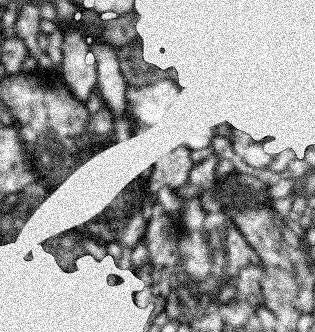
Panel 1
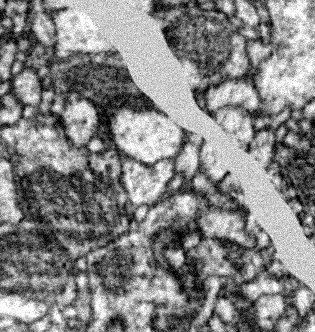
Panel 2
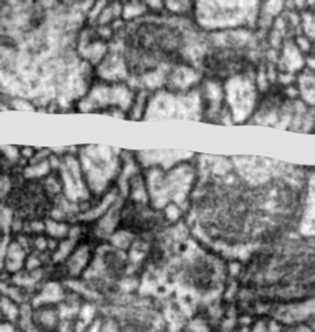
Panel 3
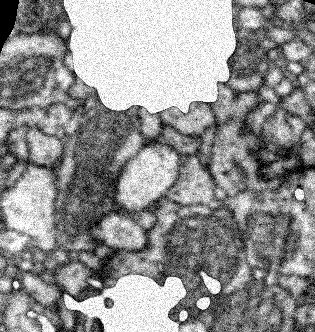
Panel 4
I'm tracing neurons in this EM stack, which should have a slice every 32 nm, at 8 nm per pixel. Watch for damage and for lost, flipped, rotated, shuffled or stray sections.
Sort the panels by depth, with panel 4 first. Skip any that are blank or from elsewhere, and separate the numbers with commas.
4, 2, 3, 1

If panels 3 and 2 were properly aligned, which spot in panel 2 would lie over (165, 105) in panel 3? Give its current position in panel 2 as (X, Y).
(157, 125)

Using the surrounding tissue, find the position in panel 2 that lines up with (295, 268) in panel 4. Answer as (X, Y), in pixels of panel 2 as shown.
(92, 299)

